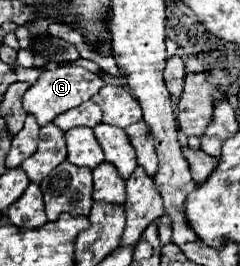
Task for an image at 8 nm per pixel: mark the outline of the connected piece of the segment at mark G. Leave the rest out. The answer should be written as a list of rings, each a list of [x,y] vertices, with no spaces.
[[[54,64],[48,66],[40,78],[26,90],[24,94],[24,110],[28,114],[34,114],[40,126],[46,126],[48,122],[52,122],[58,114],[80,106],[82,102],[90,100],[94,94],[98,94],[98,90],[104,86],[104,80],[100,76],[96,76],[94,72],[80,68],[76,64]]]

